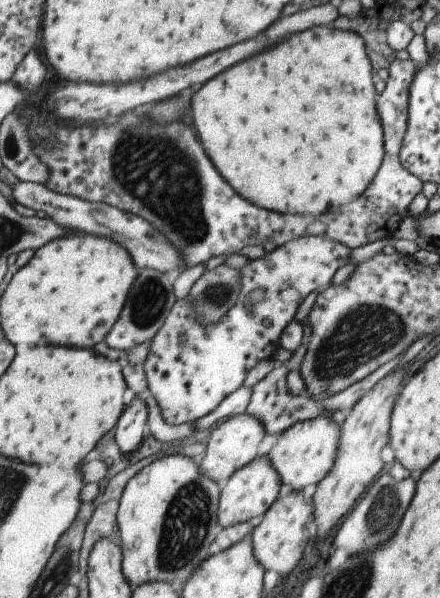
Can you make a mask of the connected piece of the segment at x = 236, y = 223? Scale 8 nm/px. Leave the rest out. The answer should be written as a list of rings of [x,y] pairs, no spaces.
[[[396,59],[390,64],[389,79],[386,81],[381,98],[378,99],[378,112],[385,130],[385,158],[381,170],[377,172],[371,186],[355,201],[337,211],[325,212],[326,216],[322,214],[316,218],[312,216],[296,218],[292,214],[270,212],[252,204],[244,196],[240,196],[212,164],[196,132],[182,121],[166,125],[164,128],[162,123],[149,117],[152,111],[150,104],[124,114],[120,117],[122,118],[120,122],[110,122],[110,126],[104,126],[104,122],[101,122],[102,126],[99,124],[94,128],[92,126],[58,126],[55,118],[45,112],[43,115],[46,118],[45,126],[51,131],[55,141],[34,143],[31,140],[31,144],[33,151],[50,171],[47,180],[48,188],[61,195],[70,195],[93,203],[102,202],[105,205],[118,207],[124,212],[134,212],[143,216],[158,227],[159,231],[165,232],[167,239],[170,239],[183,252],[185,268],[208,262],[214,256],[240,252],[249,244],[266,246],[268,242],[272,242],[277,248],[302,237],[324,237],[345,244],[349,249],[358,248],[387,236],[394,236],[403,219],[409,215],[410,204],[422,192],[423,180],[412,174],[401,161],[402,145],[409,123],[410,91],[420,69],[420,66],[410,59]]]

